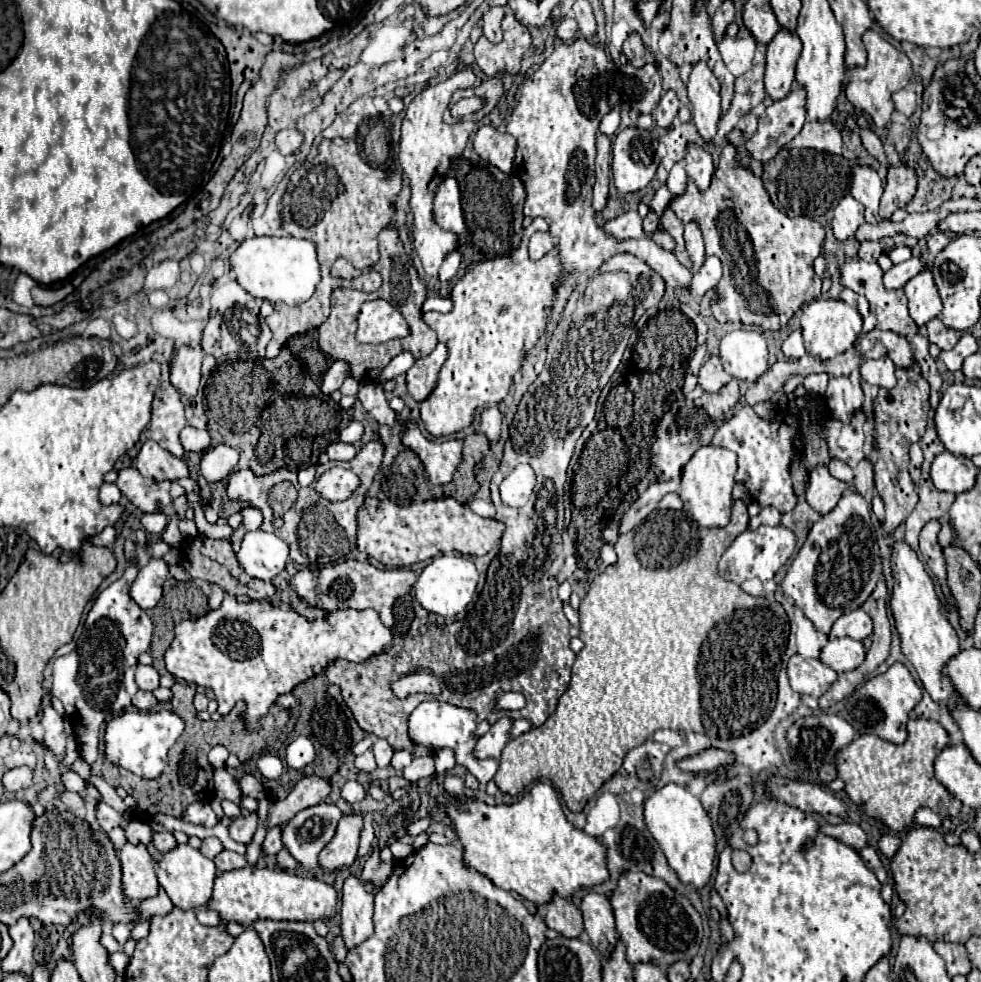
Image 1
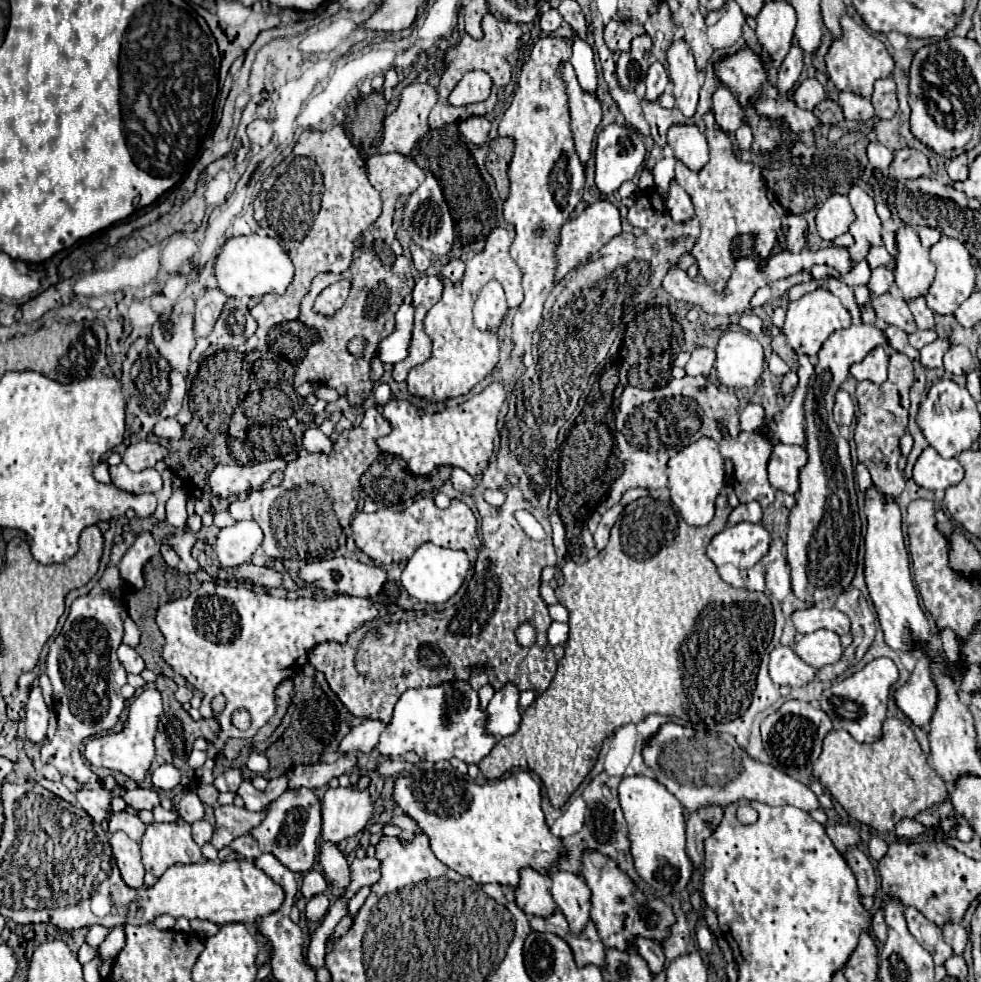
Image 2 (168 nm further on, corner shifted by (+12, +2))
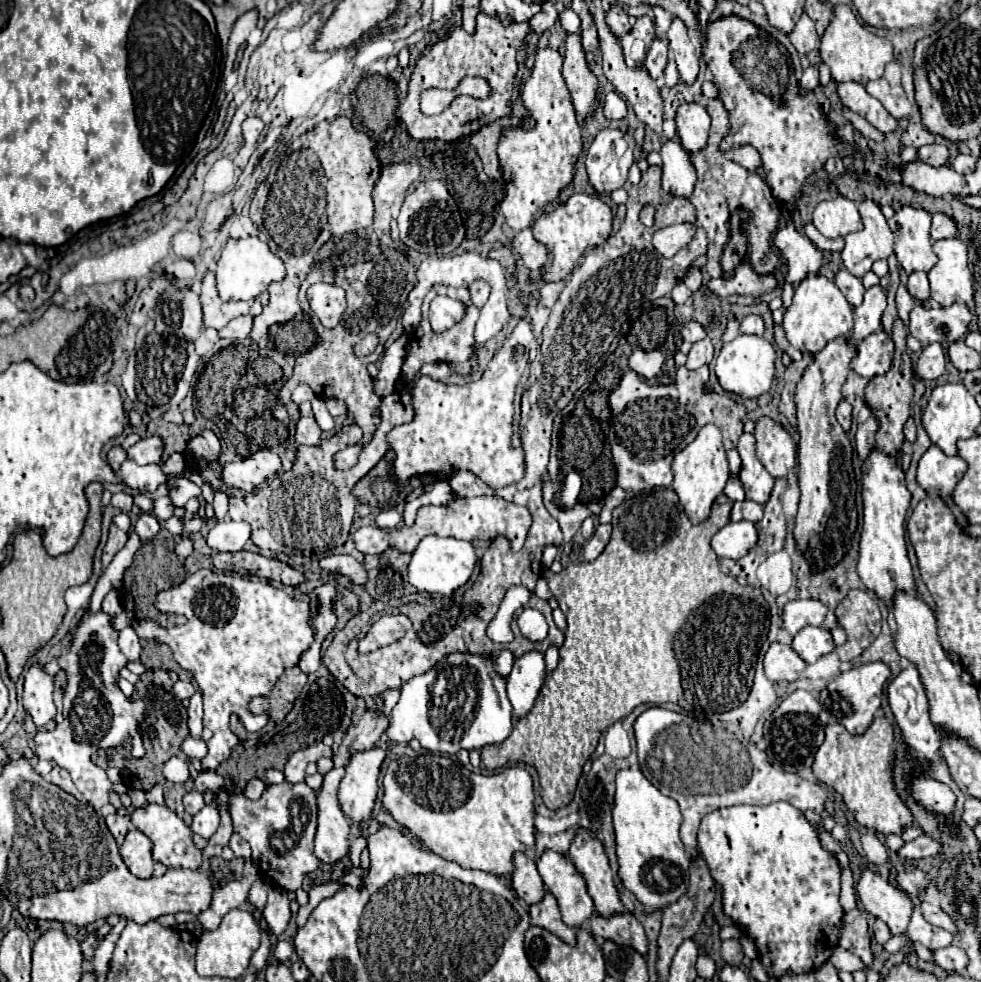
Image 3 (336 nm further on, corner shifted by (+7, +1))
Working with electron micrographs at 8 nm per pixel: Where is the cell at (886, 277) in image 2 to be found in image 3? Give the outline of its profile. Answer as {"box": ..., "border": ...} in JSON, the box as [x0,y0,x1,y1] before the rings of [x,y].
{"box":[852,286,886,340],"border":[[[872,286],[864,292],[864,302],[854,310],[854,334],[852,340],[864,340],[868,334],[876,334],[882,330],[882,314],[886,310],[886,288]]]}

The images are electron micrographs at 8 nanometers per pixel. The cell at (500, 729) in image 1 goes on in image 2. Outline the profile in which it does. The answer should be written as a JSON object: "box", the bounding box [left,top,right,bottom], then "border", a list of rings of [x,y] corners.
{"box":[487,683,521,735],"border":[[[507,683],[503,689],[499,689],[493,699],[489,701],[489,721],[487,731],[493,735],[513,735],[519,729],[521,723],[521,711],[519,711],[519,687],[515,683]]]}

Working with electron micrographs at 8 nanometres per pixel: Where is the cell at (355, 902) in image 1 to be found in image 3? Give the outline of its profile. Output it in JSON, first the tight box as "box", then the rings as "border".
{"box":[314,768,350,866],"border":[[[332,768],[324,776],[324,786],[318,792],[318,832],[314,840],[314,852],[324,862],[334,866],[348,856],[350,822],[342,814],[336,800],[336,790],[344,778],[344,768]]]}

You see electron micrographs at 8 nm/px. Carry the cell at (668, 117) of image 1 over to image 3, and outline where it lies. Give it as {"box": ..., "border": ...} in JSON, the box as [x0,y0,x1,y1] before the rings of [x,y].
{"box":[644,38,668,80],"border":[[[656,38],[650,46],[650,52],[648,52],[646,60],[644,60],[644,66],[652,74],[652,78],[658,80],[658,78],[664,76],[666,64],[668,64],[668,46],[660,38]]]}

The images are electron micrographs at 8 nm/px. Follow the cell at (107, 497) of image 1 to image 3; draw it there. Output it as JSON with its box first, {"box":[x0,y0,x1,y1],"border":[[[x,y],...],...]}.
{"box":[108,446,126,472],"border":[[[114,446],[110,452],[108,452],[108,464],[114,472],[118,472],[120,464],[126,460],[126,452],[120,448],[120,446]]]}

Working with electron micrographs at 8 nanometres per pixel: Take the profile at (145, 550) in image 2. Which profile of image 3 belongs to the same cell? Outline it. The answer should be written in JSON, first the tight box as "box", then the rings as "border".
{"box":[134,512,160,544],"border":[[[144,512],[144,514],[138,518],[138,522],[134,524],[134,532],[138,534],[140,542],[146,544],[146,542],[152,542],[152,540],[156,538],[156,534],[160,532],[160,524],[158,524],[156,516]]]}

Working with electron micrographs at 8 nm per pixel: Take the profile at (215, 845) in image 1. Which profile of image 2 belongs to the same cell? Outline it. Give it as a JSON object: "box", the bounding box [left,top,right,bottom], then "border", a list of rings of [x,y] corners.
{"box":[193,819,213,847],"border":[[[205,819],[193,823],[193,841],[195,841],[199,847],[203,847],[205,843],[209,843],[209,841],[211,841],[211,835],[213,835],[213,827],[211,827]]]}

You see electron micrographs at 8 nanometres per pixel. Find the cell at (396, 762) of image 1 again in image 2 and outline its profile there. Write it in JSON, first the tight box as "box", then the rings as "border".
{"box":[377,681,497,765],"border":[[[447,681],[447,683],[433,685],[433,687],[407,689],[399,697],[399,701],[393,709],[393,717],[391,717],[387,729],[381,733],[377,749],[385,757],[397,757],[397,755],[405,755],[407,751],[415,751],[421,759],[431,761],[431,763],[435,763],[439,759],[451,759],[451,757],[457,757],[457,759],[465,761],[467,765],[479,763],[497,743],[497,737],[487,733],[487,727],[485,727],[487,719],[489,719],[489,713],[485,709],[481,709],[479,695],[469,685],[469,681]]]}

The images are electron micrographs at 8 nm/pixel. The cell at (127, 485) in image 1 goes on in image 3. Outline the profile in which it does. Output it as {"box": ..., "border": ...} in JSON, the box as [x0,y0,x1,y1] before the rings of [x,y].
{"box":[120,460,168,492],"border":[[[126,460],[120,466],[120,480],[140,492],[154,492],[160,484],[168,482],[168,474],[162,472],[158,464],[148,464],[148,466],[138,466],[132,460]]]}

